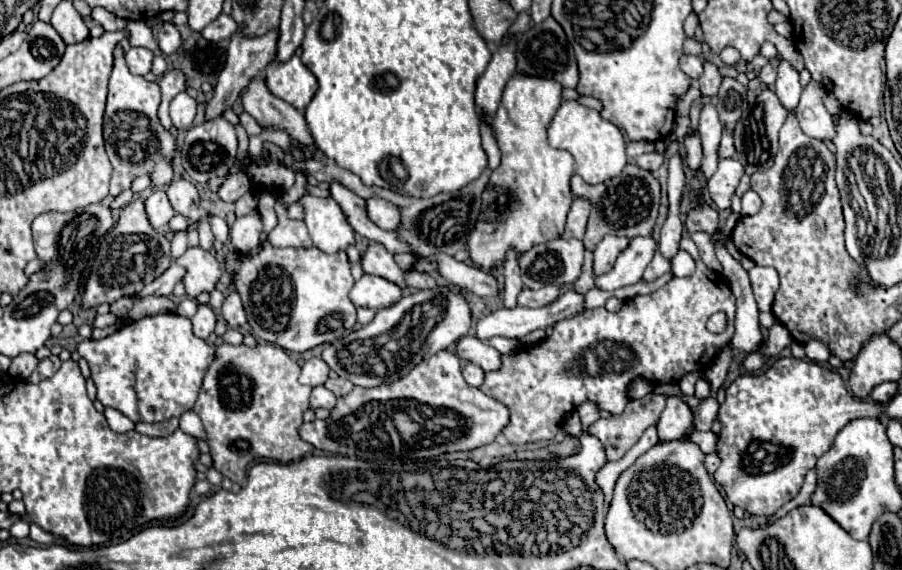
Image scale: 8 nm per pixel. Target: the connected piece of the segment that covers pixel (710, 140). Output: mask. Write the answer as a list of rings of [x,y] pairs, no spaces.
[[[711,102],[703,104],[701,118],[699,118],[699,136],[703,142],[703,162],[701,162],[701,172],[705,178],[711,178],[713,172],[717,170],[717,144],[721,140],[721,122],[717,118],[717,110]]]

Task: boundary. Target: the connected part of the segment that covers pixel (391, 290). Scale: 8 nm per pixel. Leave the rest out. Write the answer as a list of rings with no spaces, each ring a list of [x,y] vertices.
[[[363,274],[363,278],[355,282],[349,294],[355,306],[367,306],[373,310],[393,306],[395,302],[401,300],[401,296],[403,296],[403,290],[397,284],[371,274]]]

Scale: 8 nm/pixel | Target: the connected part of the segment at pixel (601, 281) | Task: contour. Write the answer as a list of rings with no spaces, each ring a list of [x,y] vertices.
[[[651,236],[633,238],[629,242],[629,248],[621,252],[621,256],[617,258],[615,266],[603,276],[595,276],[595,288],[617,290],[635,284],[637,280],[641,280],[645,266],[653,258],[653,252],[655,252],[655,240]]]

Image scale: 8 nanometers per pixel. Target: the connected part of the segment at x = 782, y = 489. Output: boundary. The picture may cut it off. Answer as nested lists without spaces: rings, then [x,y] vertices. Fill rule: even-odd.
[[[793,356],[779,358],[767,372],[759,376],[743,374],[727,388],[727,398],[719,408],[723,430],[717,440],[721,466],[715,472],[715,480],[723,486],[733,506],[741,506],[749,514],[771,516],[799,492],[805,474],[815,468],[817,458],[830,449],[845,420],[881,414],[877,404],[865,404],[845,389],[843,378],[835,370]],[[751,442],[787,444],[791,450],[789,462],[767,474],[753,476],[745,472],[743,450],[747,450]]]

